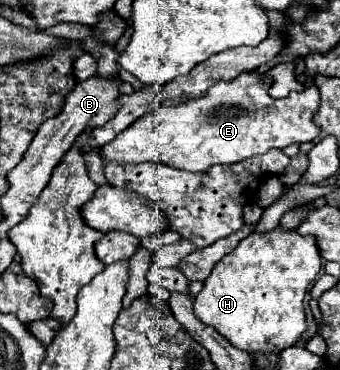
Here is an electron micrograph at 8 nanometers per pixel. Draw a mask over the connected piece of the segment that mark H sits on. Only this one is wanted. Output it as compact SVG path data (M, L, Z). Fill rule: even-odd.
M280 226L268 234L250 234L238 248L224 256L204 280L204 288L194 296L194 314L206 326L212 326L220 336L224 336L232 346L254 354L280 352L294 346L306 332L304 316L304 296L310 284L314 284L318 272L322 270L322 258L316 240L310 236L300 236L296 230L282 230Z

